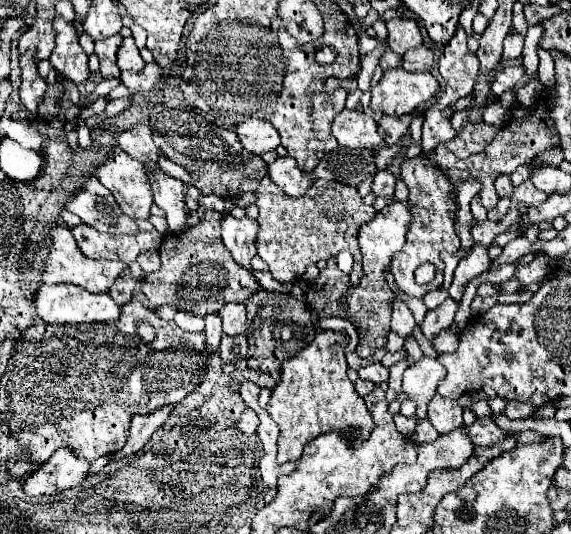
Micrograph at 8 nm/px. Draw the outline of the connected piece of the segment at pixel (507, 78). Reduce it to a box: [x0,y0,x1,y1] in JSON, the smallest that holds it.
[491,66,525,100]

